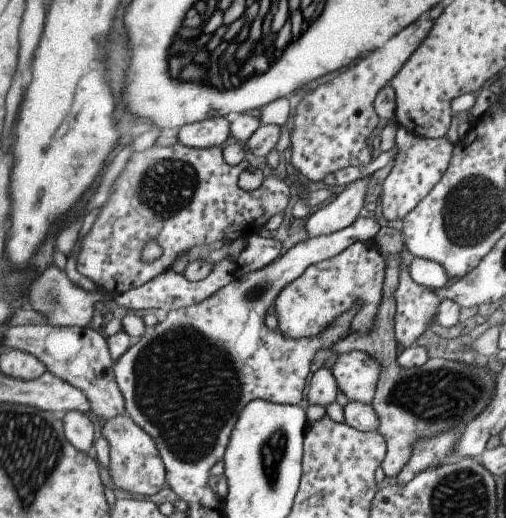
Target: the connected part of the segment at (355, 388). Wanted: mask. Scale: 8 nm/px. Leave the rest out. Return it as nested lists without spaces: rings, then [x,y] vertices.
[[[365,351],[341,353],[331,367],[336,387],[348,398],[369,405],[380,374],[380,362]]]

